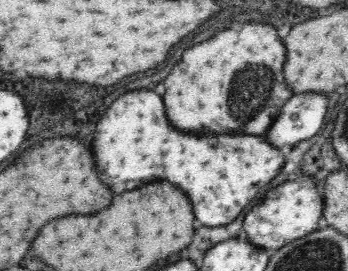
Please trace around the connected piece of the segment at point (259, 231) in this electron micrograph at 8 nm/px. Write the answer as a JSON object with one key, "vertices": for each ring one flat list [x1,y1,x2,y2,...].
{"vertices":[[302,173,295,180,285,181,274,190,266,192,264,200,245,216,243,228,247,239,270,253,275,252,288,242,318,230,318,224,322,224,325,207,323,202,323,191,318,188,315,178,310,174]]}

